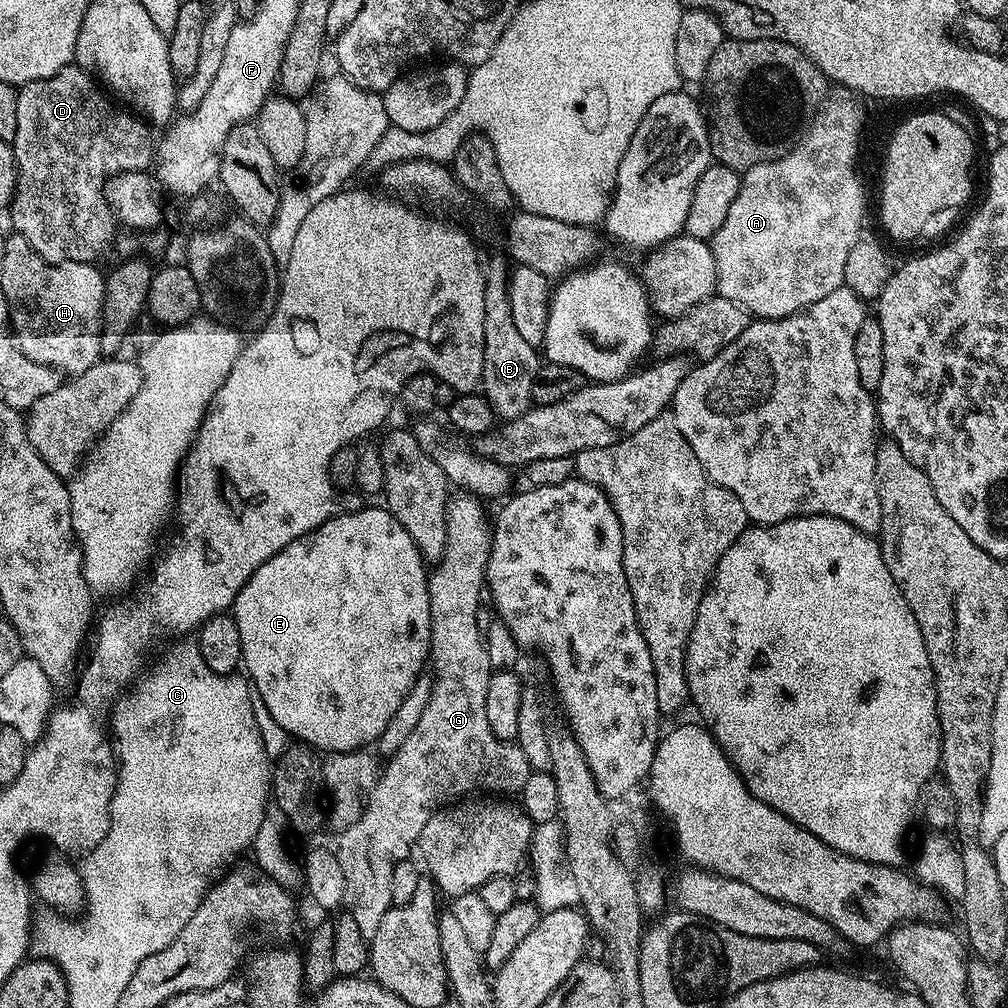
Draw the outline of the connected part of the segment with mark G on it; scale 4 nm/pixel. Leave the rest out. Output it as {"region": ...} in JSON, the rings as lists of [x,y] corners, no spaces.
{"region":[[[456,494],[449,499],[448,502],[448,513],[446,514],[446,546],[444,547],[444,553],[442,554],[442,558],[440,561],[435,565],[436,569],[431,569],[429,578],[428,578],[428,593],[430,594],[430,626],[432,627],[432,647],[430,649],[430,660],[431,663],[434,665],[436,663],[436,672],[434,671],[434,679],[432,682],[432,693],[430,694],[430,702],[426,702],[426,710],[422,710],[422,719],[418,721],[418,726],[414,726],[414,730],[410,730],[410,738],[406,738],[406,742],[402,742],[402,746],[398,746],[398,750],[394,753],[391,753],[387,757],[386,763],[383,765],[380,779],[377,780],[376,785],[374,786],[374,790],[371,792],[371,794],[368,796],[367,802],[364,804],[364,813],[361,814],[360,820],[358,822],[354,822],[354,826],[350,826],[346,829],[345,832],[339,833],[338,839],[340,839],[340,848],[337,847],[335,849],[336,857],[338,858],[338,862],[342,866],[342,878],[346,878],[346,890],[344,891],[344,903],[343,907],[346,909],[346,915],[348,915],[350,918],[354,918],[355,925],[358,926],[358,930],[362,932],[364,937],[371,938],[371,936],[376,933],[378,930],[378,925],[382,923],[382,918],[385,916],[385,914],[388,913],[389,908],[393,907],[392,899],[390,898],[390,874],[394,874],[394,866],[398,866],[398,862],[402,862],[403,860],[409,859],[413,854],[411,852],[414,852],[414,849],[417,847],[418,841],[420,839],[420,835],[422,834],[422,826],[426,826],[426,822],[430,822],[430,818],[435,812],[440,811],[441,808],[459,801],[461,798],[467,797],[469,794],[475,793],[472,792],[475,790],[475,788],[485,788],[485,793],[488,794],[508,794],[504,792],[513,792],[513,794],[519,793],[521,789],[524,787],[524,783],[526,782],[526,778],[528,777],[528,773],[530,771],[528,767],[528,763],[526,762],[526,754],[522,754],[522,750],[519,748],[519,746],[514,742],[509,742],[507,740],[500,740],[497,738],[497,736],[494,734],[494,730],[490,730],[490,722],[486,722],[486,690],[488,689],[488,683],[490,682],[490,678],[492,677],[493,671],[494,671],[494,661],[489,656],[488,652],[488,645],[486,643],[486,636],[485,633],[482,631],[482,624],[480,628],[480,592],[481,596],[482,593],[485,591],[486,585],[484,583],[484,567],[488,565],[488,550],[490,547],[490,530],[488,525],[486,526],[484,522],[484,508],[479,499],[475,495],[469,495],[469,494]]]}

